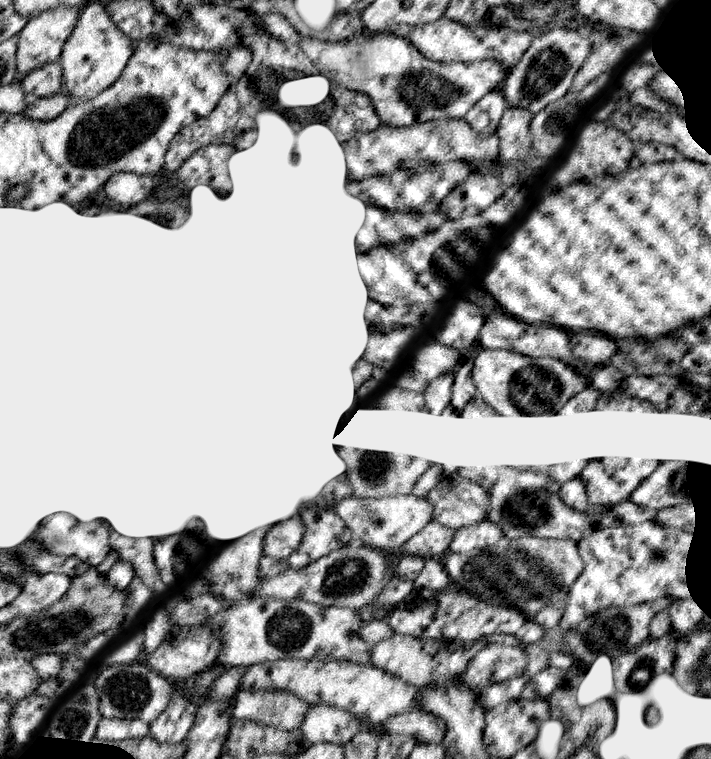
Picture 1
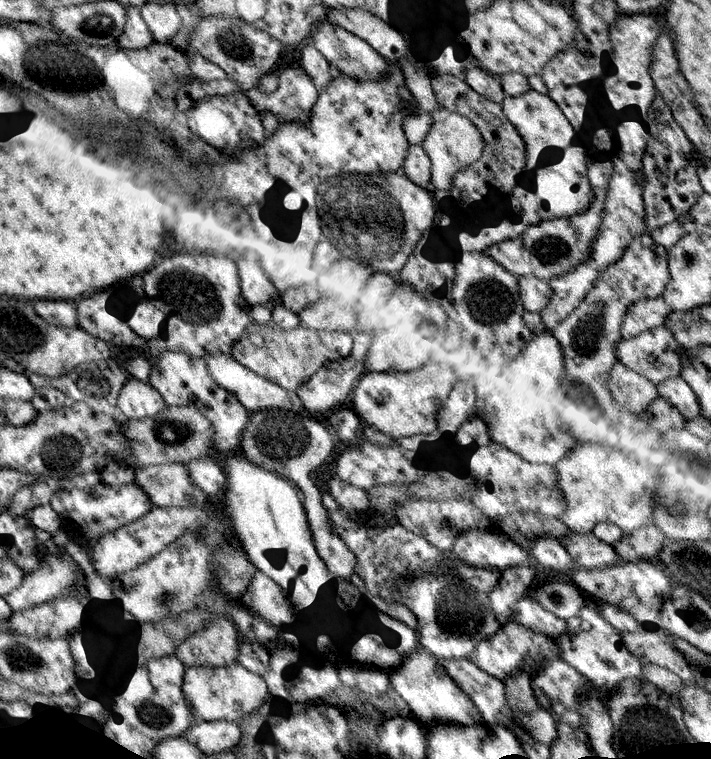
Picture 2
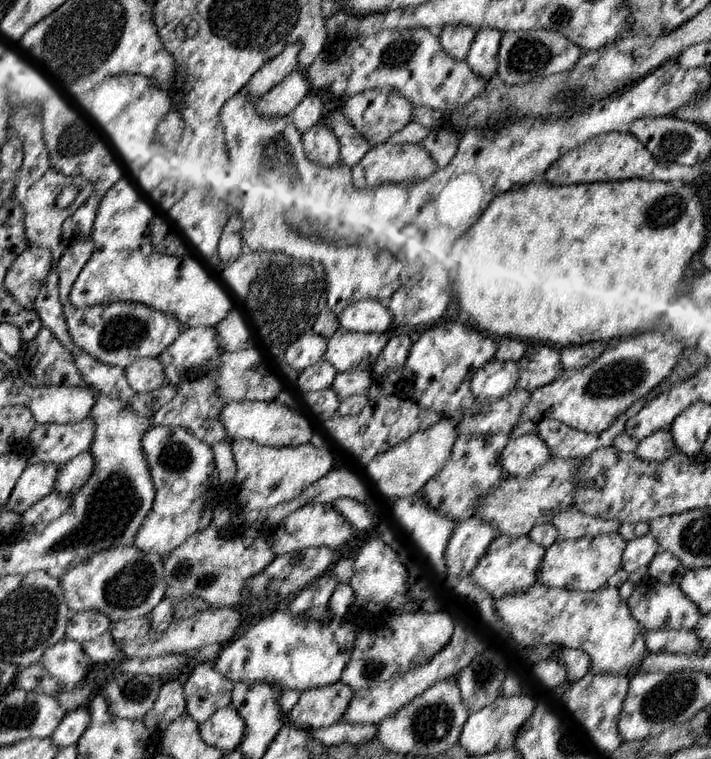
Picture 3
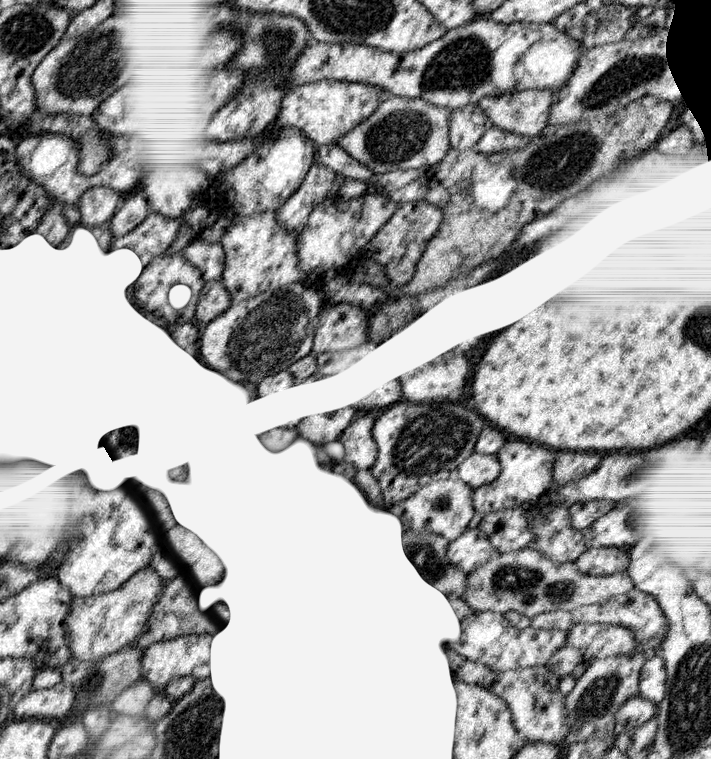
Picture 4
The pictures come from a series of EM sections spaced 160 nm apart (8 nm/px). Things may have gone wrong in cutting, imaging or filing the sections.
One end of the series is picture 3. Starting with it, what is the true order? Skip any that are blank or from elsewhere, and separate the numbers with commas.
3, 2, 4, 1

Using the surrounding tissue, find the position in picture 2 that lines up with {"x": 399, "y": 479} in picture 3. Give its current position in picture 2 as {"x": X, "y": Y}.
{"x": 250, "y": 398}

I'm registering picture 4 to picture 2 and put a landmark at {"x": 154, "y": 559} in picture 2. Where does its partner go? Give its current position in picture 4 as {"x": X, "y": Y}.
{"x": 470, "y": 701}

